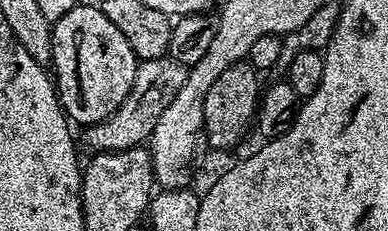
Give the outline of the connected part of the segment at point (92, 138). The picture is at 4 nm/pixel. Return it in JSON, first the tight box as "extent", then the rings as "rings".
{"extent":[83,57,188,152],"rings":[[[170,57],[161,59],[144,59],[135,68],[133,89],[129,89],[129,97],[121,101],[121,105],[105,121],[90,124],[83,139],[92,148],[92,152],[124,151],[130,147],[138,147],[150,140],[153,129],[157,129],[157,121],[166,107],[177,97],[181,85],[185,85],[188,68]]]}

